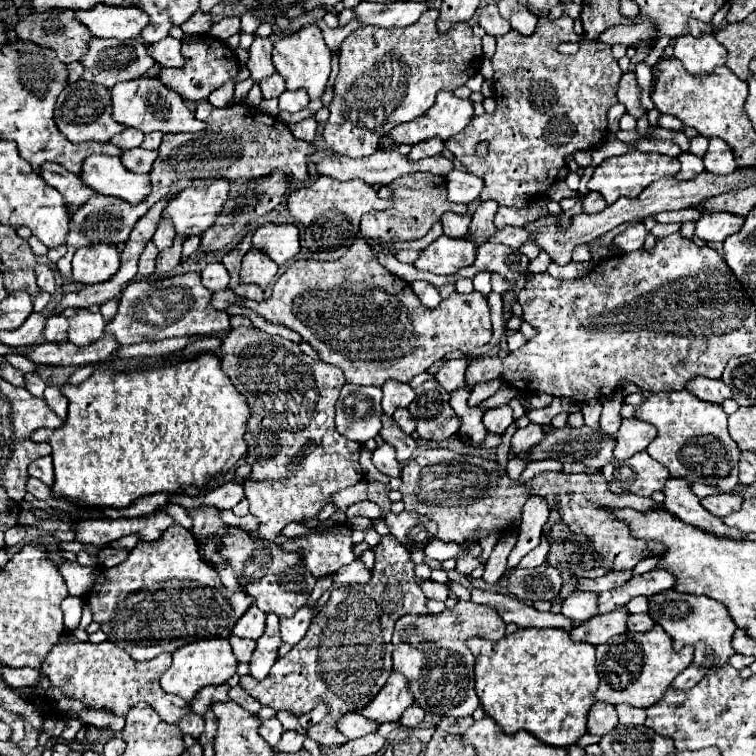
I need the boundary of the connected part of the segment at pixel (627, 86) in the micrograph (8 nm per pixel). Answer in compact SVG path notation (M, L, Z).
M625 72L625 74L621 76L619 86L617 86L617 100L627 108L627 112L629 112L633 118L641 118L641 116L647 114L645 110L641 110L635 72Z

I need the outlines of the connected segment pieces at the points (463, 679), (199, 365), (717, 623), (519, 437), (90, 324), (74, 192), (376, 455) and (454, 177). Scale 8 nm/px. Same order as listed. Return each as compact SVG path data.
M457 602L453 610L447 608L441 614L403 616L397 622L393 632L393 670L407 676L415 702L425 712L463 718L471 716L479 706L473 676L475 658L465 644L473 636L501 640L505 636L505 622L487 606L477 606L473 602Z
M211 352L193 360L169 366L155 366L131 372L99 368L81 384L65 384L61 394L67 398L67 420L59 430L39 428L33 442L47 442L53 452L55 484L53 492L89 502L101 508L127 508L135 498L155 492L177 490L183 484L203 486L215 476L225 476L245 456L245 426L249 406L221 370L219 358Z
M675 588L663 590L649 598L649 616L665 628L665 632L673 638L673 646L677 646L677 650L687 644L693 644L695 646L693 664L705 666L705 670L723 666L733 654L731 638L733 638L733 632L737 630L737 624L733 622L729 610L723 604L707 596L683 594L683 592L677 592Z
M529 424L527 428L521 428L521 430L515 432L515 436L513 436L513 440L511 440L511 452L527 450L529 446L541 442L541 438L545 438L543 426L539 426L539 424Z
M81 308L75 316L69 318L69 342L75 346L89 346L103 336L105 320L99 312Z
M57 164L45 166L45 170L41 170L41 174L49 186L53 186L55 190L59 190L65 196L65 202L67 202L71 214L77 212L91 196L97 194L87 184L83 184L75 174L61 170Z
M383 444L381 448L377 448L373 452L373 464L385 476L391 476L391 478L401 476L401 466L393 454L393 446L389 446L389 444Z
M451 170L445 180L447 180L447 190L449 190L451 202L469 204L469 202L477 200L483 190L481 178L473 176L471 172L465 172L465 170Z

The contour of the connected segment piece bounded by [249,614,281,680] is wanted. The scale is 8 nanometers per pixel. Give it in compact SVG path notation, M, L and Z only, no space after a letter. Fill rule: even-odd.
M267 614L267 628L265 634L257 640L257 648L253 652L253 658L249 662L249 674L257 680L263 680L271 666L277 660L277 650L281 646L279 638L279 618L275 614Z

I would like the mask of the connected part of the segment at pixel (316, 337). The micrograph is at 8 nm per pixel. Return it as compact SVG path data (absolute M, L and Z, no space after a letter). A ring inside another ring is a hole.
M357 240L337 262L291 262L285 274L277 278L267 300L255 302L243 298L241 306L251 308L255 314L263 316L271 324L283 324L285 328L295 330L305 342L313 346L323 362L339 366L345 372L347 382L377 388L381 388L387 380L409 382L413 376L427 370L445 354L453 350L471 352L477 346L489 344L493 336L489 304L483 294L453 292L449 298L443 298L437 308L431 310L421 304L409 282L393 276L377 262L363 240Z

